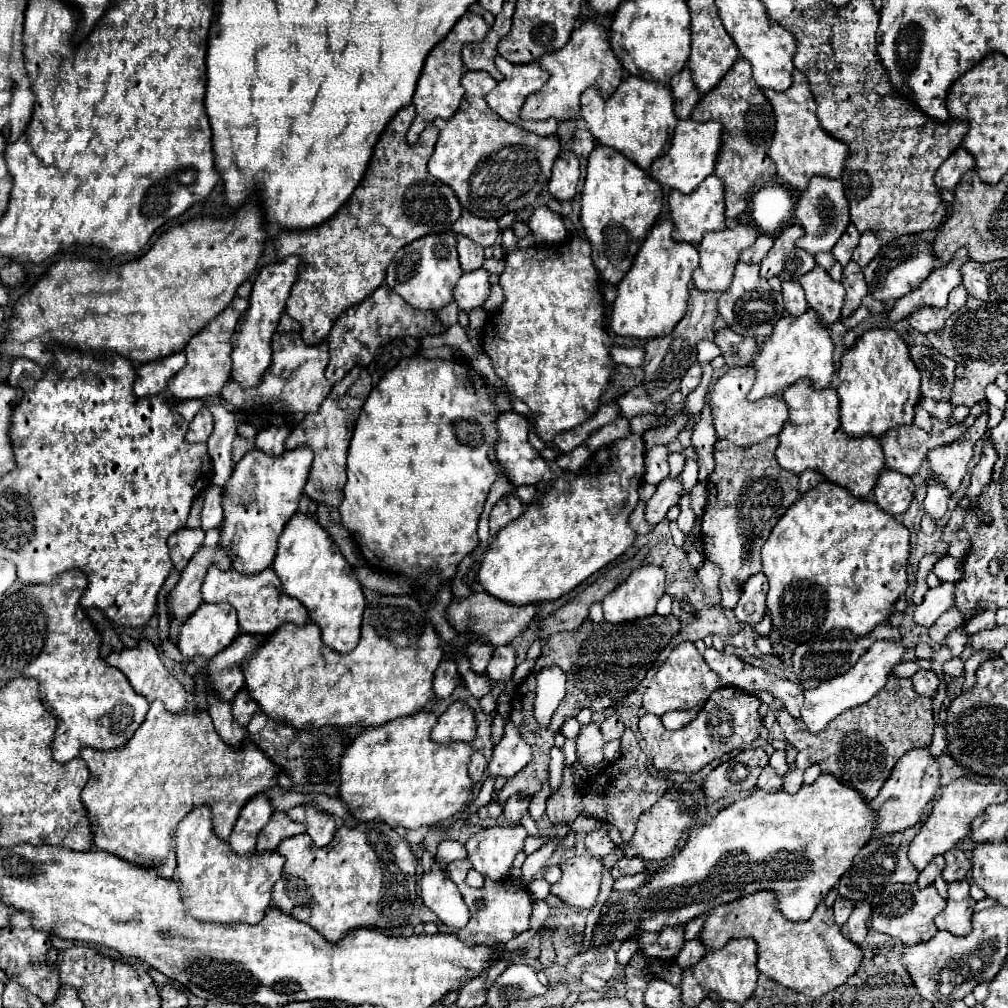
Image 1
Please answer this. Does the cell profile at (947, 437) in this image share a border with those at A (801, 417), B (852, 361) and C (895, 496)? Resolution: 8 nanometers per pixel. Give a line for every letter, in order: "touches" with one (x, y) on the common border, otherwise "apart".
A: touches (883, 451)
B: touches (895, 426)
C: touches (898, 471)

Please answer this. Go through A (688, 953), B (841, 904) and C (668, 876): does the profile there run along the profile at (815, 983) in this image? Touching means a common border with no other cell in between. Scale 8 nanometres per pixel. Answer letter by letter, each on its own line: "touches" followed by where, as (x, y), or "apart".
A: touches (703, 942)
B: touches (833, 917)
C: touches (778, 905)

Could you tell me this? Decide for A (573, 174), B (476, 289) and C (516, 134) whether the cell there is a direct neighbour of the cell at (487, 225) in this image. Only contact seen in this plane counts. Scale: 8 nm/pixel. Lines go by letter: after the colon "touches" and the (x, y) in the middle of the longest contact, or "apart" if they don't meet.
A: apart
B: apart
C: touches (478, 216)

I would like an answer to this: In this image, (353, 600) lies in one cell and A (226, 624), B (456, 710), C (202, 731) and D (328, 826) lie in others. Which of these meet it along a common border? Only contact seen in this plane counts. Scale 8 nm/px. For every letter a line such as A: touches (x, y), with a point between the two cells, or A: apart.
A: apart
B: apart
C: apart
D: apart

